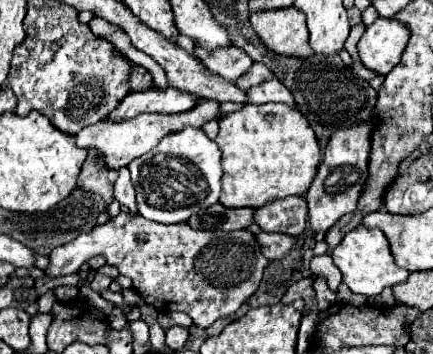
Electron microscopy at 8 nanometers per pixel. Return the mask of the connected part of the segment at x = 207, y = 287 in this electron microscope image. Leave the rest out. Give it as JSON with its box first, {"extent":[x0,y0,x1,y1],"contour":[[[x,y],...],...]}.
{"extent":[45,213,269,327],"contour":[[[119,213],[115,219],[111,219],[111,221],[107,221],[107,223],[103,223],[103,225],[97,225],[91,233],[87,233],[87,235],[79,235],[77,239],[73,239],[73,241],[69,241],[69,243],[65,243],[65,245],[61,245],[61,247],[55,247],[51,253],[49,253],[49,267],[45,269],[45,275],[47,277],[63,277],[63,275],[71,275],[71,273],[79,273],[79,269],[81,269],[81,265],[83,263],[87,263],[91,257],[97,257],[97,255],[103,255],[103,257],[107,257],[107,263],[109,265],[115,265],[117,269],[119,269],[119,273],[121,275],[127,275],[131,281],[133,281],[133,289],[149,303],[149,305],[155,305],[161,313],[171,313],[171,311],[183,311],[183,313],[187,313],[191,319],[193,319],[193,323],[195,325],[199,325],[199,327],[209,327],[209,325],[213,325],[219,317],[227,317],[227,315],[231,315],[231,313],[235,313],[255,291],[257,291],[257,287],[259,287],[259,281],[261,281],[261,273],[263,273],[263,267],[269,263],[263,255],[261,255],[261,249],[257,247],[257,243],[255,243],[255,235],[253,233],[249,233],[249,231],[245,231],[245,229],[241,229],[241,231],[231,231],[231,233],[225,233],[225,231],[191,231],[191,227],[189,225],[185,225],[185,223],[177,223],[177,225],[163,225],[163,223],[153,223],[153,221],[149,221],[149,219],[141,219],[141,215],[135,215],[133,219],[129,219],[129,215],[125,215],[125,213]]]}

